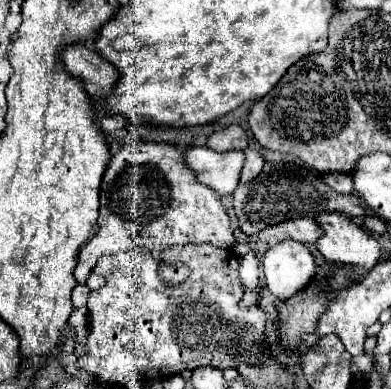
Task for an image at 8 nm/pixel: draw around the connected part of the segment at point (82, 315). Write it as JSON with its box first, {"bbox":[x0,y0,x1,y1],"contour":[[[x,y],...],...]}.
{"bbox":[68,308,90,354],"contour":[[[76,308],[68,320],[68,324],[72,326],[72,330],[76,332],[76,338],[78,338],[78,344],[76,344],[76,354],[80,354],[84,350],[84,342],[86,342],[86,336],[88,336],[88,328],[90,328],[90,322],[88,322],[88,310],[86,308]]]}

